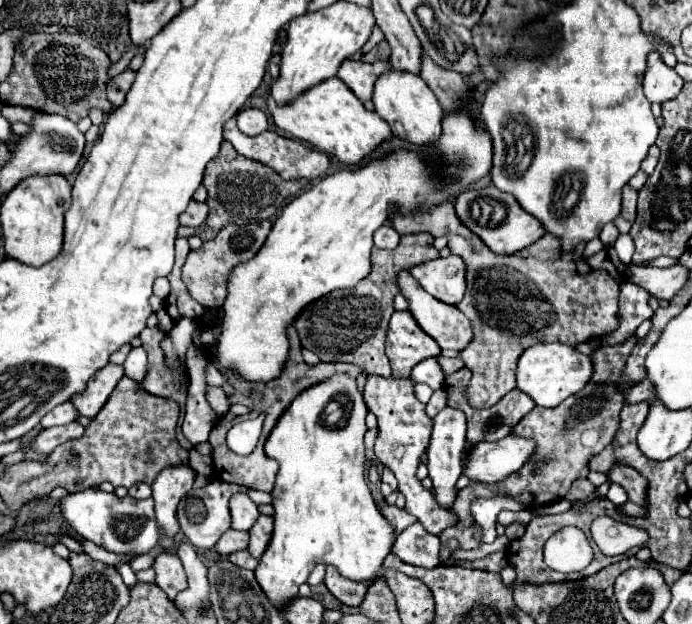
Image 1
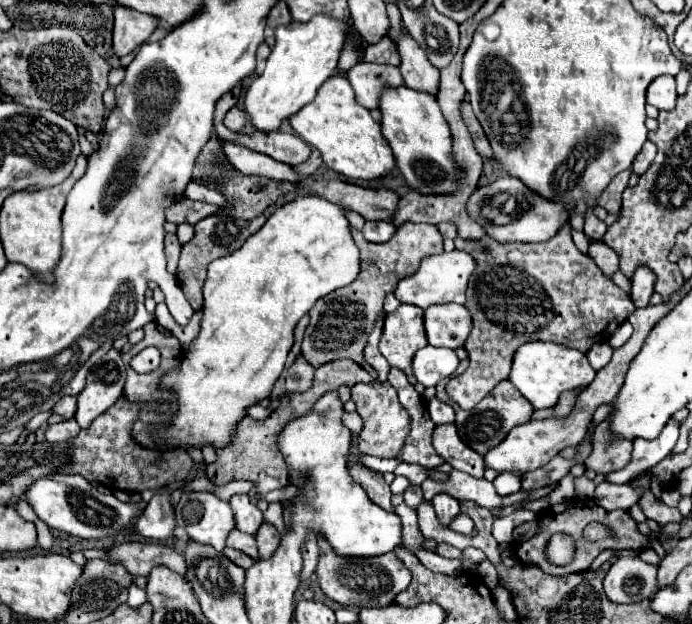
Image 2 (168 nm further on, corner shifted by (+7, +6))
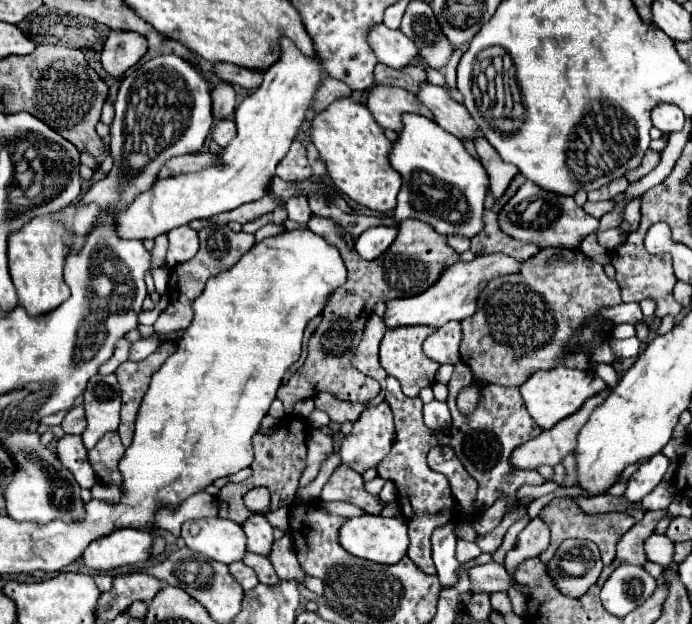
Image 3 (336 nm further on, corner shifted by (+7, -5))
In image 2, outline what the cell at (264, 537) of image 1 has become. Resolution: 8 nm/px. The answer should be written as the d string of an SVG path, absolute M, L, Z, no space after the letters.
M263 522L255 534L255 540L257 540L257 548L259 548L259 558L269 558L277 544L279 544L279 538L281 534L277 532L277 528L273 524L267 524Z

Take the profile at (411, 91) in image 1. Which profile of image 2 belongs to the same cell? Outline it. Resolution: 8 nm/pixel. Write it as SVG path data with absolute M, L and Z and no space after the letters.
M403 86L385 88L379 96L381 130L389 140L399 170L407 184L423 194L443 194L453 190L455 162L451 156L451 132L433 94Z

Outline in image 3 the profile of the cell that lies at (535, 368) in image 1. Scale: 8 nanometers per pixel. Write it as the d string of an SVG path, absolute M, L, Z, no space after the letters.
M555 367L551 371L539 371L539 373L533 373L523 385L521 385L521 395L525 399L525 405L527 405L527 411L531 413L531 417L535 419L535 423L547 431L551 429L555 423L559 423L561 419L573 415L575 411L581 409L581 405L605 391L607 385L601 377L597 377L591 369L585 369L585 371L579 371L579 369L569 369L569 367Z

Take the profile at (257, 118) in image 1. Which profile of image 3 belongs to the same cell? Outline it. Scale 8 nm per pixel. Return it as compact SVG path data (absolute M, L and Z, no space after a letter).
M221 119L221 121L215 125L211 137L213 137L213 141L215 141L219 147L225 147L225 145L233 139L235 131L237 131L237 129L235 129L235 123L233 123L231 119Z

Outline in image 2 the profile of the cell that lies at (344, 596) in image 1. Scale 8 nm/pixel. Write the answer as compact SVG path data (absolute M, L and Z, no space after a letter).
M319 538L317 544L321 550L319 564L317 564L319 586L325 592L325 596L329 596L339 604L357 606L357 608L389 606L393 602L393 596L407 590L407 586L411 584L411 572L397 560L393 552L385 556L373 556L373 558L343 558L343 556L337 556L329 548L329 544L325 544L325 540Z

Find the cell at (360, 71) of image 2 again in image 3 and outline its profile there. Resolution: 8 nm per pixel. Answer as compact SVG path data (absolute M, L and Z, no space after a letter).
M375 85L371 89L367 109L373 113L373 117L383 129L391 129L395 133L403 129L401 115L405 113L417 113L427 119L433 119L433 113L423 103L419 103L419 99L413 93L387 85Z

